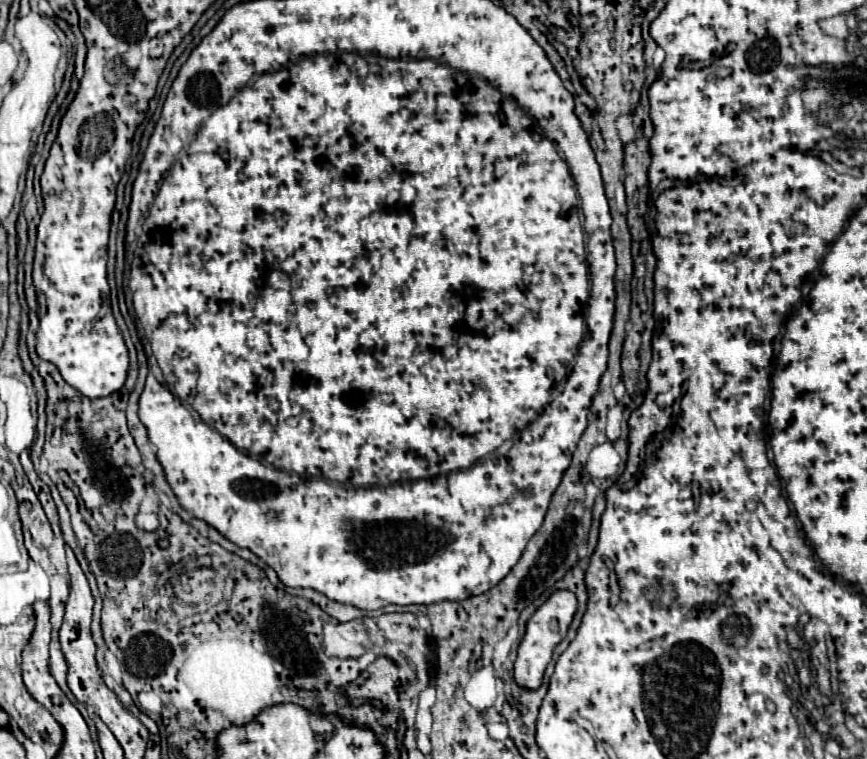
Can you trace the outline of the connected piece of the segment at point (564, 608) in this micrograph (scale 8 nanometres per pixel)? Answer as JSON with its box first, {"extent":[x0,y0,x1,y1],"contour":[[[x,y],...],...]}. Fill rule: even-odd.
{"extent":[515,590,577,688],"contour":[[[555,590],[537,610],[535,614],[529,618],[527,628],[525,628],[525,636],[519,644],[517,650],[517,660],[515,660],[515,680],[519,686],[525,688],[537,688],[541,684],[543,672],[547,668],[547,664],[551,662],[551,654],[553,648],[561,642],[561,638],[567,634],[567,628],[573,620],[573,614],[577,610],[577,598],[573,592],[569,590]]]}

